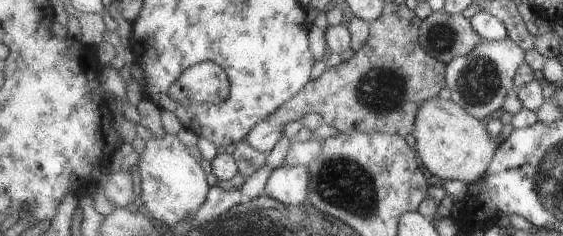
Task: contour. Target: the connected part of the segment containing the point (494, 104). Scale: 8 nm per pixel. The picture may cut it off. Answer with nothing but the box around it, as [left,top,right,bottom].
[446,37,528,121]

